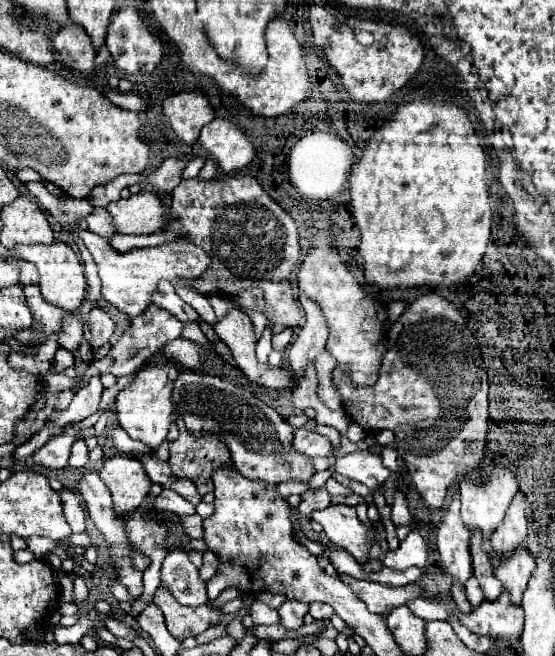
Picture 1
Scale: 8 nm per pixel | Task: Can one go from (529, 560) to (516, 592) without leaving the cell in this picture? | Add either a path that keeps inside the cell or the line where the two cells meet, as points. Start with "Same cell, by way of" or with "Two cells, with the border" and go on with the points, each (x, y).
Same cell, by way of (522, 576)

